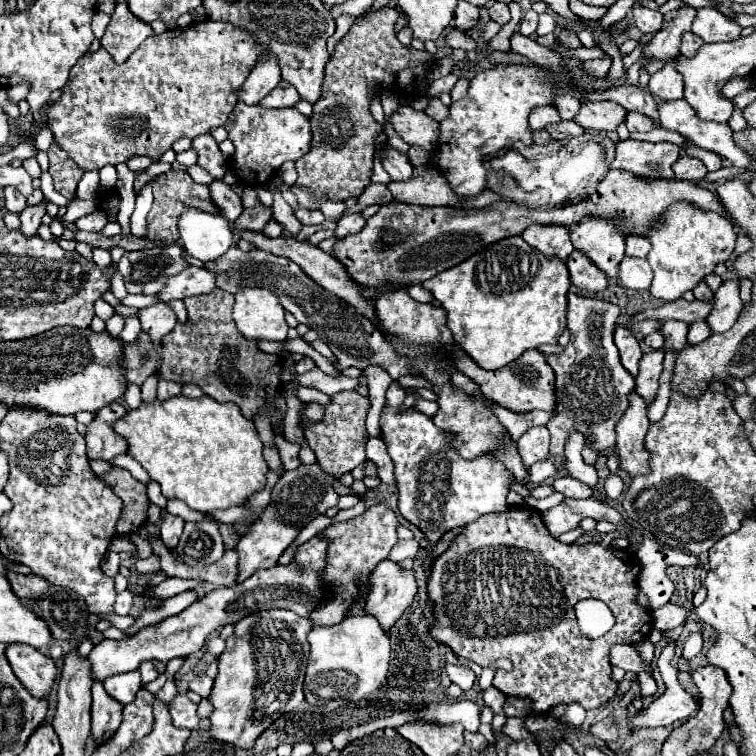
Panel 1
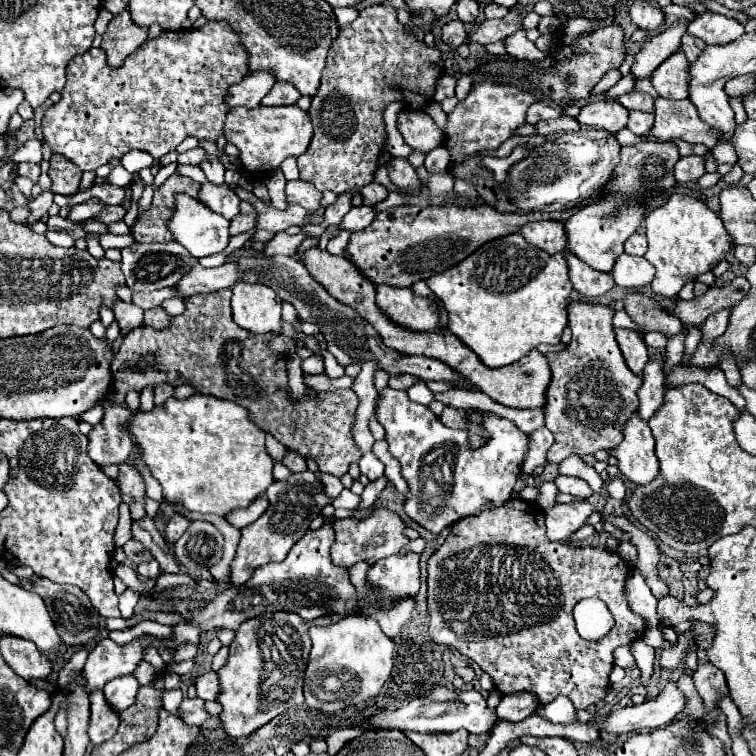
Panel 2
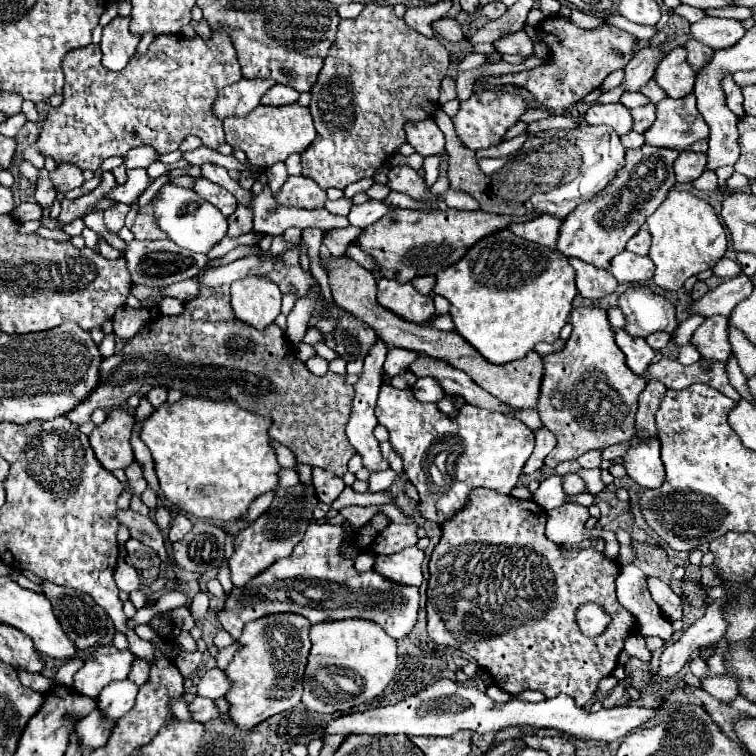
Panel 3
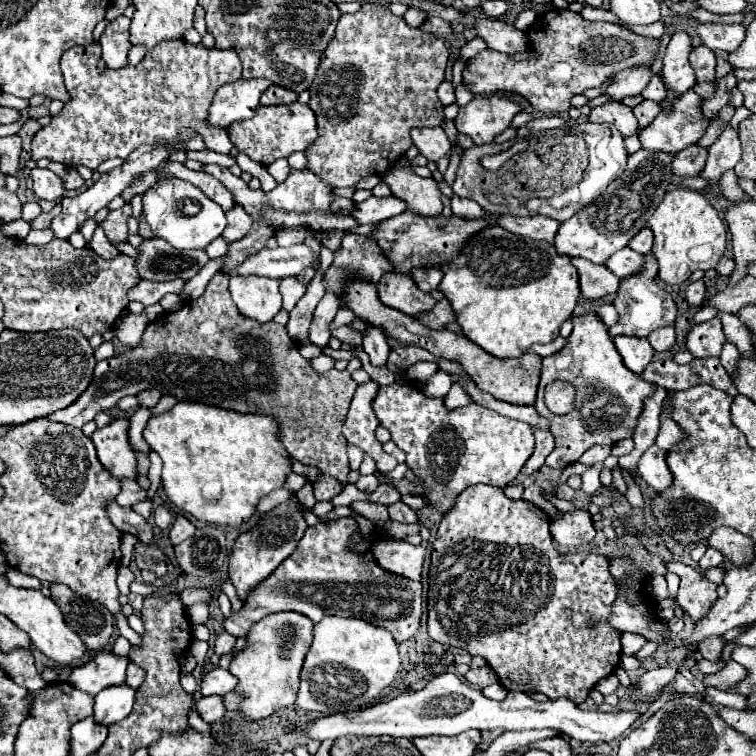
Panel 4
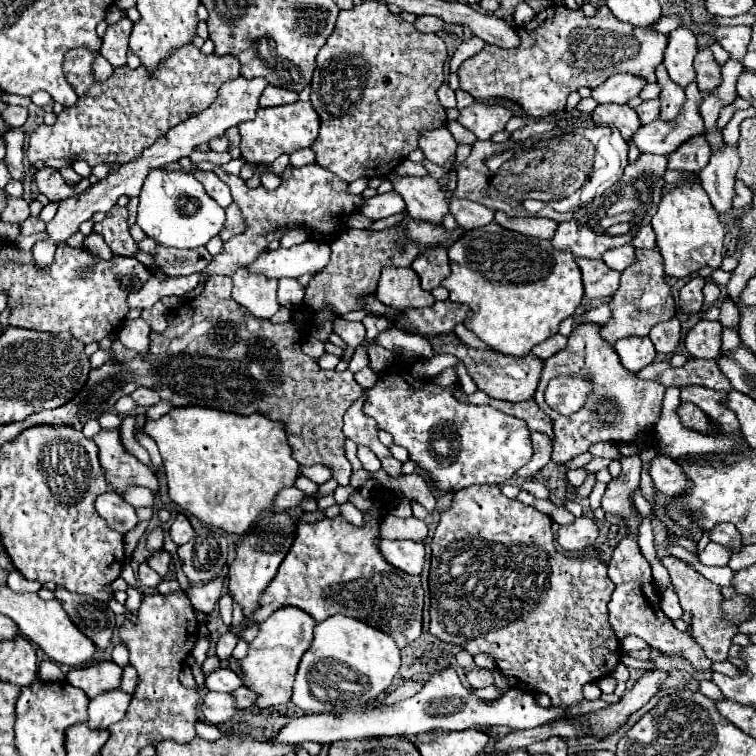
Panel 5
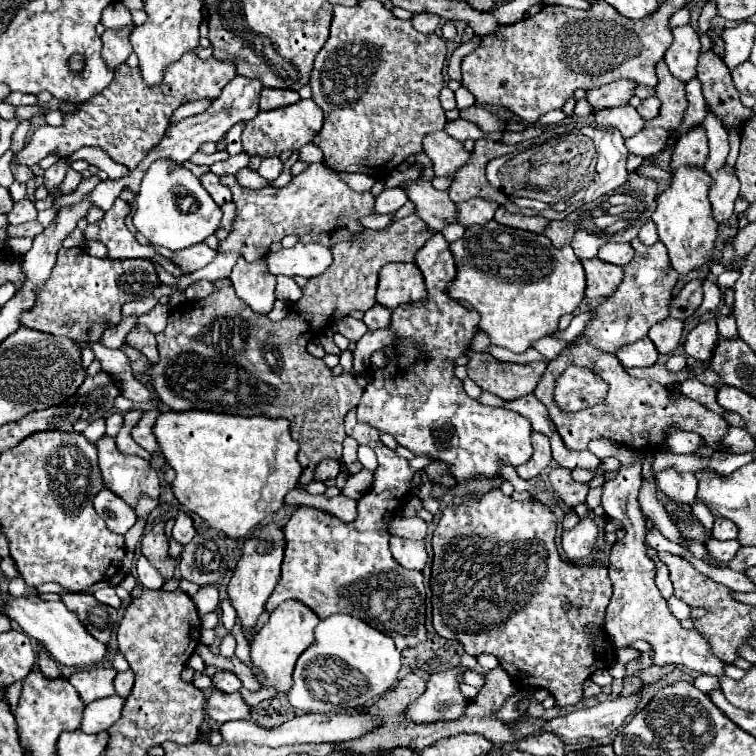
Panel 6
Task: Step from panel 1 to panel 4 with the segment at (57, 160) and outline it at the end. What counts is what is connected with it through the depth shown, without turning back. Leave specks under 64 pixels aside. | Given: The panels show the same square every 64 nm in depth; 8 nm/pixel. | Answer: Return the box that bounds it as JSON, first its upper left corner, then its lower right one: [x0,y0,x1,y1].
[62,168,85,190]

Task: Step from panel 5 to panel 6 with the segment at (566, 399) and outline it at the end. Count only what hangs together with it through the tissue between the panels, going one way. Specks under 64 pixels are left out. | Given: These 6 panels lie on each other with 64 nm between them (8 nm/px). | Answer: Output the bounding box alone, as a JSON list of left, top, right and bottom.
[554,366,608,412]

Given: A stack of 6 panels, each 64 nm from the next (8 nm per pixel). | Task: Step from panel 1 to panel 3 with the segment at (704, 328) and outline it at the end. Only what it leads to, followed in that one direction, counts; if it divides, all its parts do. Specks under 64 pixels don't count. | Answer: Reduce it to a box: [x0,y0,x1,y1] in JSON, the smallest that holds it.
[678,344,700,366]

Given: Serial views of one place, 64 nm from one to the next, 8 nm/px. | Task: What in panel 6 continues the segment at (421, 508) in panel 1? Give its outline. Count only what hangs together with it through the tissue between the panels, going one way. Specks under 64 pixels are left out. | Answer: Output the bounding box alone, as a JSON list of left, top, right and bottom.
[358,232,532,484]

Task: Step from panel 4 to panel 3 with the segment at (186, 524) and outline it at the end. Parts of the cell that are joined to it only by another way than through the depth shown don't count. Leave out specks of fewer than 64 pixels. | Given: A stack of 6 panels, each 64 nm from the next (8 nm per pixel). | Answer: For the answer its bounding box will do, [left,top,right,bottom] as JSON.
[168,514,192,542]

